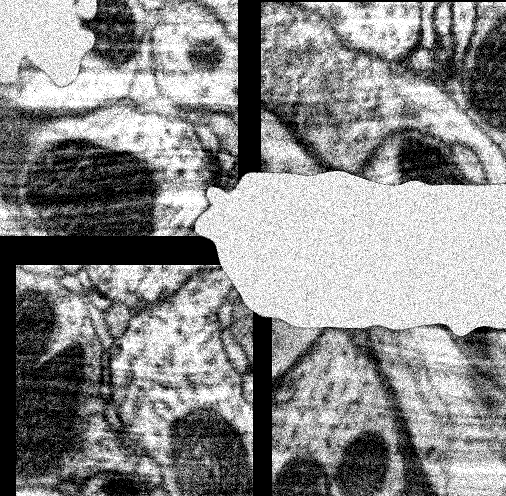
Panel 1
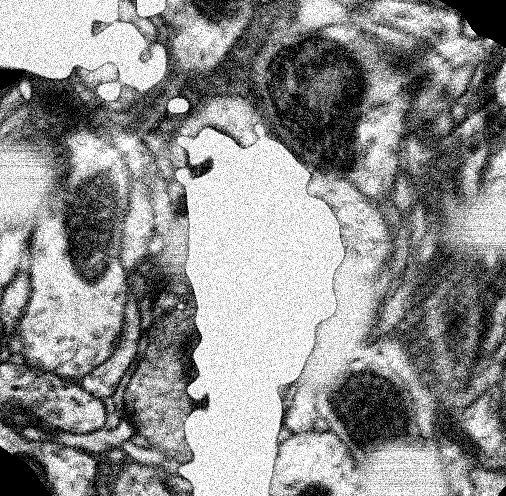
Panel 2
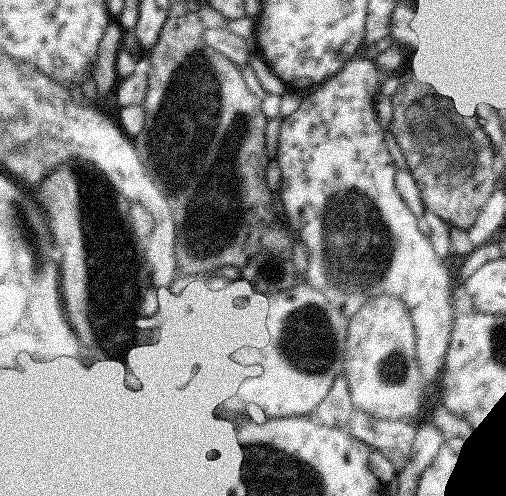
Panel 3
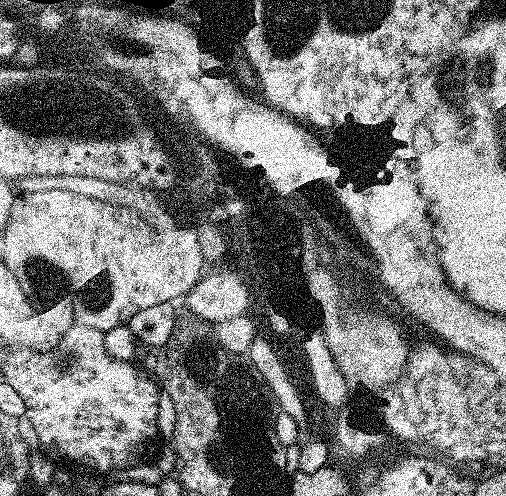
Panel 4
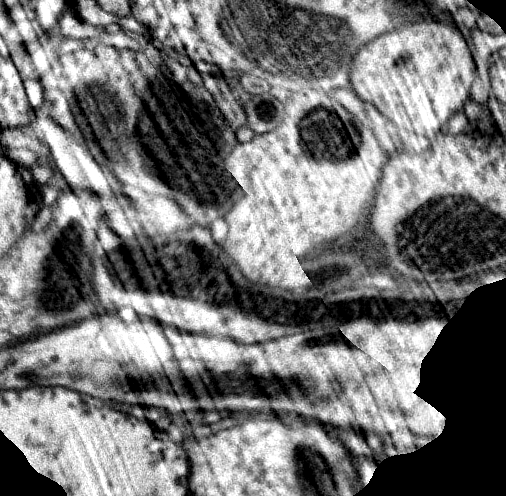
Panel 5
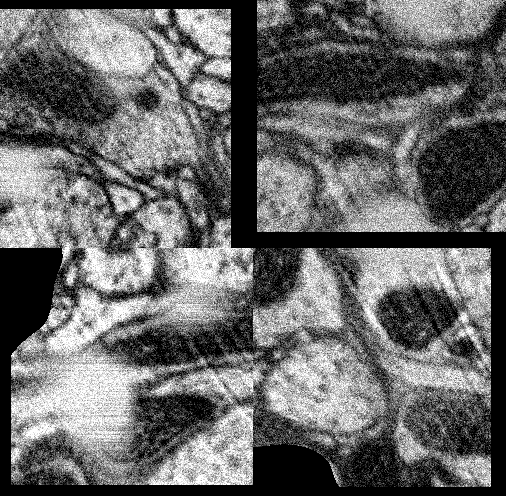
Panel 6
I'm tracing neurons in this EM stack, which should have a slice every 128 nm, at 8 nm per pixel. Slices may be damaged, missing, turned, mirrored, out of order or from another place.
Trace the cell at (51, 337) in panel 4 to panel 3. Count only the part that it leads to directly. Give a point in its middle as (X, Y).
(380, 363)

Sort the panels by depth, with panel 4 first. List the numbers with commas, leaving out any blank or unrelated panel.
4, 3, 1, 5, 6, 2

